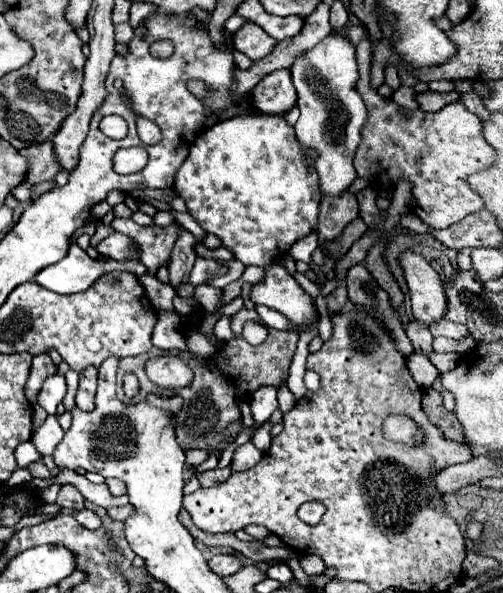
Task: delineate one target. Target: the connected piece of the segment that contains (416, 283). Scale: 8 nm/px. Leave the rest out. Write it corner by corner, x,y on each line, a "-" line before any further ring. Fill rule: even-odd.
411,250
401,254
401,266
405,270
415,320
423,326
441,320
447,312
447,298
439,274
423,256
413,254

